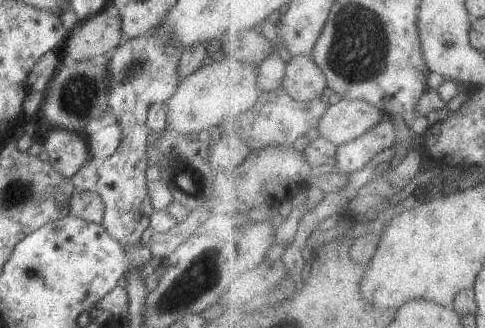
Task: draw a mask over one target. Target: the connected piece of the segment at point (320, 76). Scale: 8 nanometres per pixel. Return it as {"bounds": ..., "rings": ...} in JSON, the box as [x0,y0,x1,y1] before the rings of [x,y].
{"bounds":[283,55,330,102],"rings":[[[311,55],[294,56],[288,62],[283,87],[293,99],[304,102],[323,97],[330,90],[328,75]]]}

